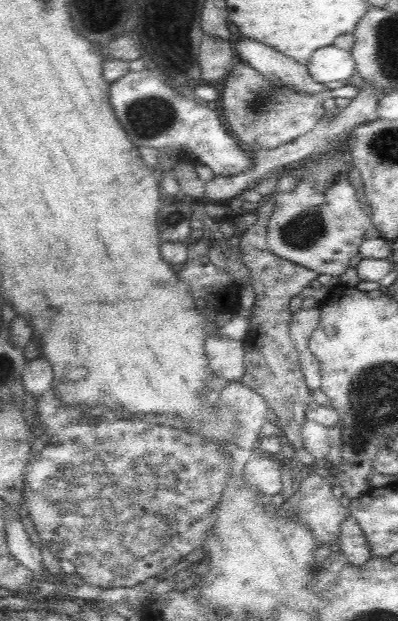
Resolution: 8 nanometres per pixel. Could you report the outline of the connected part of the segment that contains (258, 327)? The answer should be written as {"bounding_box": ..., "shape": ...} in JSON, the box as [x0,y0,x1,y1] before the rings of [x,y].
{"bounding_box":[236,196,318,448],"shape":[[[271,196],[263,206],[251,214],[239,217],[236,222],[236,236],[241,238],[239,251],[241,261],[250,274],[249,279],[255,290],[256,301],[251,308],[249,331],[244,339],[245,374],[240,380],[251,390],[257,391],[269,403],[270,410],[277,415],[277,425],[288,441],[296,448],[304,447],[301,429],[307,420],[306,410],[313,400],[299,362],[299,353],[290,338],[289,311],[291,298],[299,296],[301,290],[309,286],[318,274],[313,270],[298,266],[293,262],[276,256],[268,249],[266,232],[275,208],[275,196]]]}

